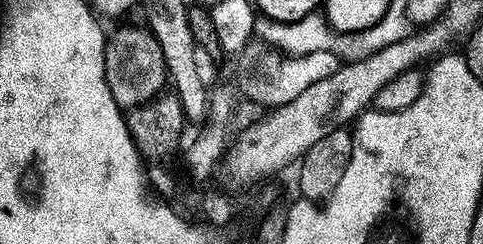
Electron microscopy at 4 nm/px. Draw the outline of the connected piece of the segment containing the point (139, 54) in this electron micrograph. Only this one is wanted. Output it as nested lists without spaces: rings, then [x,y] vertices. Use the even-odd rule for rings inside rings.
[[[120,28],[109,35],[104,52],[105,75],[112,91],[112,96],[121,109],[136,108],[139,104],[147,104],[165,91],[167,83],[167,67],[164,55],[152,33],[140,28]]]

